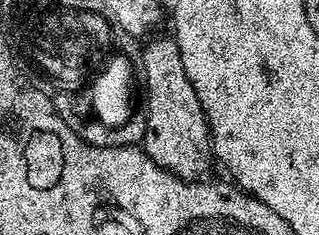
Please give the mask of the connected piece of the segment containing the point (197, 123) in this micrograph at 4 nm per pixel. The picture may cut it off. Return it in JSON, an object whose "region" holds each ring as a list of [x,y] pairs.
{"region":[[[175,37],[155,38],[143,43],[144,55],[140,58],[144,65],[144,90],[148,93],[142,148],[163,170],[169,170],[180,178],[200,180],[214,166],[208,121],[202,112],[198,92],[194,92],[194,84],[190,84],[186,68],[182,68],[182,52],[178,52]]]}

